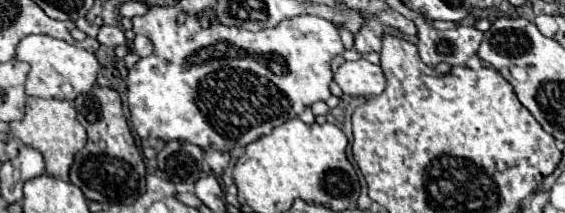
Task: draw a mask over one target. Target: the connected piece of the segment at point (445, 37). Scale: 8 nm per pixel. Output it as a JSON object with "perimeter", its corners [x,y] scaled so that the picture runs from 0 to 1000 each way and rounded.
{"perimeter":[[[742,75],[731,94],[738,122],[738,225],[752,300],[770,310],[791,291],[798,310],[823,310],[851,207],[855,150],[837,122],[809,122],[798,141],[770,141]]]}

